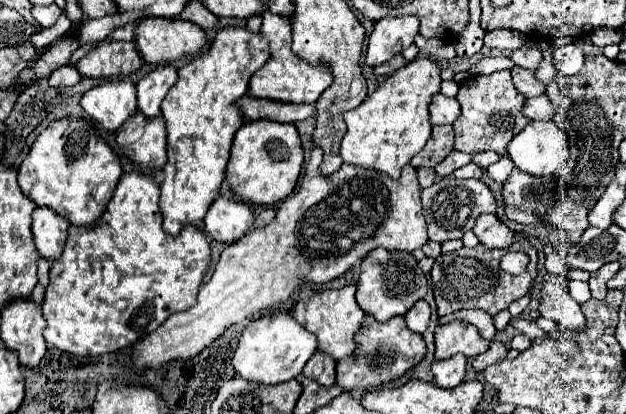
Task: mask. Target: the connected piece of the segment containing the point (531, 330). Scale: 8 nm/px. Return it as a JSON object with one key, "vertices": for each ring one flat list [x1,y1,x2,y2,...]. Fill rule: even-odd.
{"vertices":[[512,317,510,325,512,325,514,329,518,329,522,335,530,337,530,339,544,337,544,331,542,331,540,327,536,327,536,323,532,323,532,321,528,321,528,319,514,319,514,317]]}

